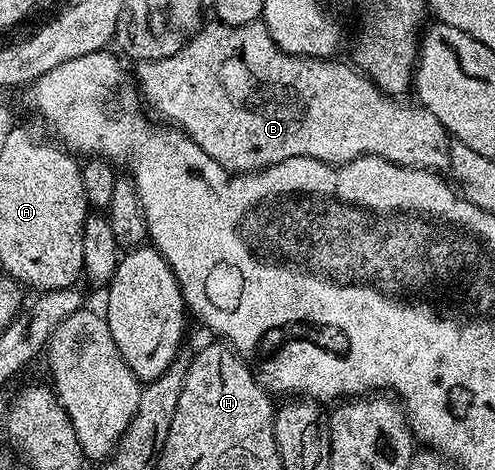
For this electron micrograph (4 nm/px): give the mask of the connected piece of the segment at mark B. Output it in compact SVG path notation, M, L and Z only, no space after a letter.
M217 19L211 22L211 25L210 22L203 24L176 55L137 62L136 88L143 102L149 108L151 105L163 122L187 133L204 155L216 159L216 163L231 173L257 173L259 169L293 157L311 157L329 165L342 165L367 155L383 157L398 165L412 165L416 169L449 170L452 141L432 111L413 104L401 105L401 100L383 93L353 64L286 53L275 43L261 20L243 25L225 25Z

